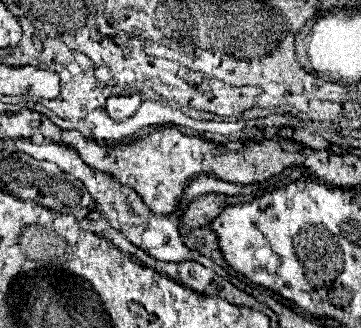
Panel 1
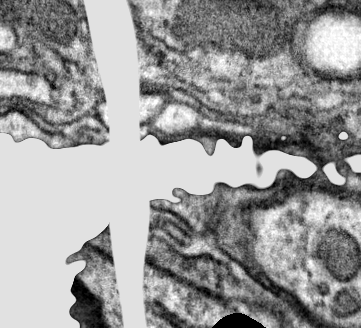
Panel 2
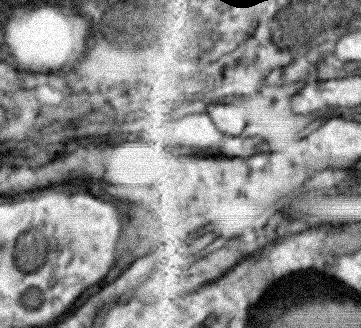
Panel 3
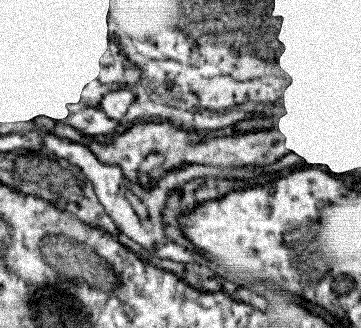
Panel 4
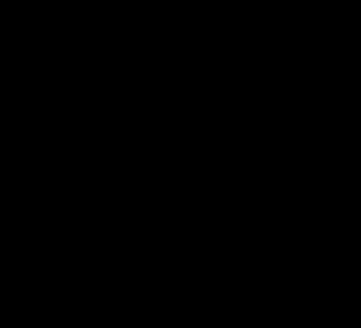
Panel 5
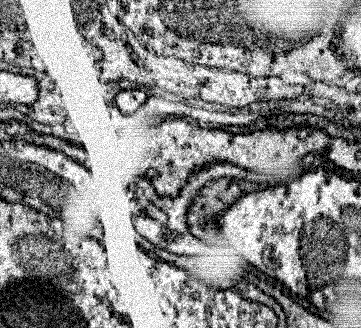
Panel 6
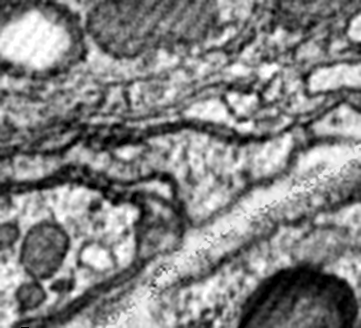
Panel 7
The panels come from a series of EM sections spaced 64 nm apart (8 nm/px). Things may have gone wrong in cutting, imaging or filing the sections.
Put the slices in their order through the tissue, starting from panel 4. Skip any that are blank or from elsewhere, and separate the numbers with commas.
4, 6, 1, 7, 2, 3

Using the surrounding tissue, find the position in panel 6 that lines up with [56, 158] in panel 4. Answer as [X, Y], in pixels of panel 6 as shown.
[39, 164]

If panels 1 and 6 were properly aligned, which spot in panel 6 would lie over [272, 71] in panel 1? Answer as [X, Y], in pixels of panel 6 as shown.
[294, 63]

